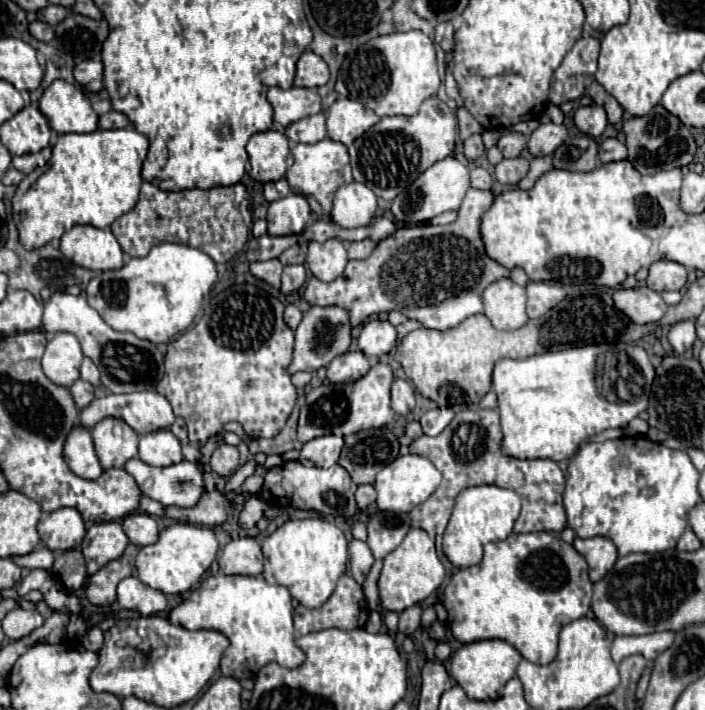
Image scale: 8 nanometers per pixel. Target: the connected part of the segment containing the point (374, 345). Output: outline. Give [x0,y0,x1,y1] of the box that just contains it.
[358,320,396,358]

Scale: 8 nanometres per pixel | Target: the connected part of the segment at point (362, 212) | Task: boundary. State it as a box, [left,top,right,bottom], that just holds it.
[330,182,376,228]

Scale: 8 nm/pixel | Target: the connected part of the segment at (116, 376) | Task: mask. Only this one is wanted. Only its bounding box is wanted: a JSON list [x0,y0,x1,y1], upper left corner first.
[42,292,164,394]

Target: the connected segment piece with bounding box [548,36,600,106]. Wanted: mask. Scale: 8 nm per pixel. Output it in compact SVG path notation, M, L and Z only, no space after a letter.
M580 38L574 48L564 56L560 68L554 72L552 88L548 102L564 104L570 100L578 100L586 90L586 76L592 78L598 64L600 42L596 38Z

